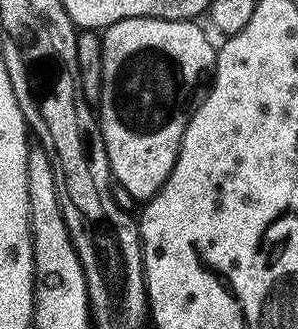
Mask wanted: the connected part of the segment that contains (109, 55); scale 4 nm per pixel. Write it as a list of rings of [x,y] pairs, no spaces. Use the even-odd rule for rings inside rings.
[[[130,17],[103,32],[98,122],[112,178],[133,201],[153,199],[166,185],[196,104],[216,69],[217,48],[191,19]]]

